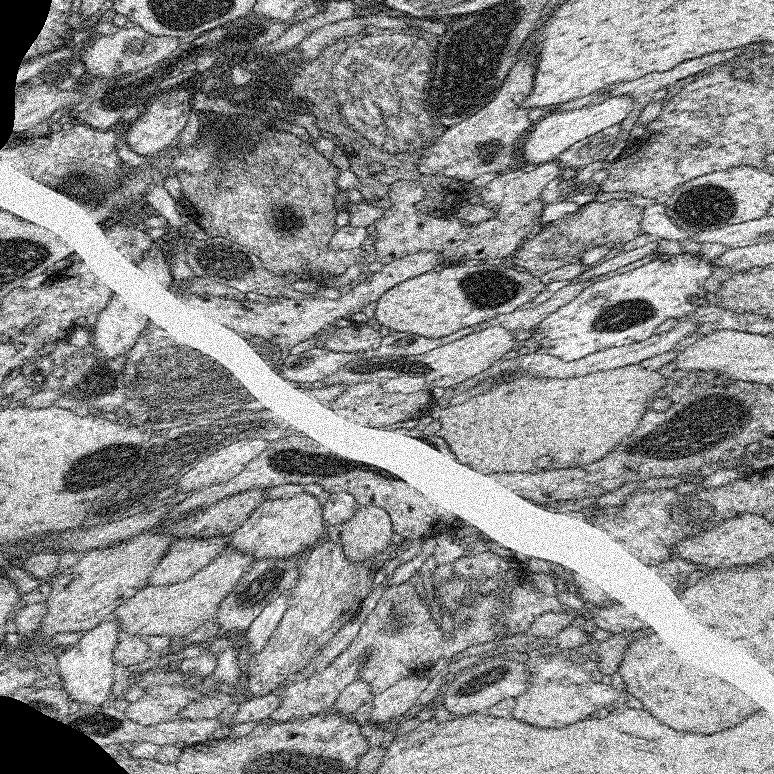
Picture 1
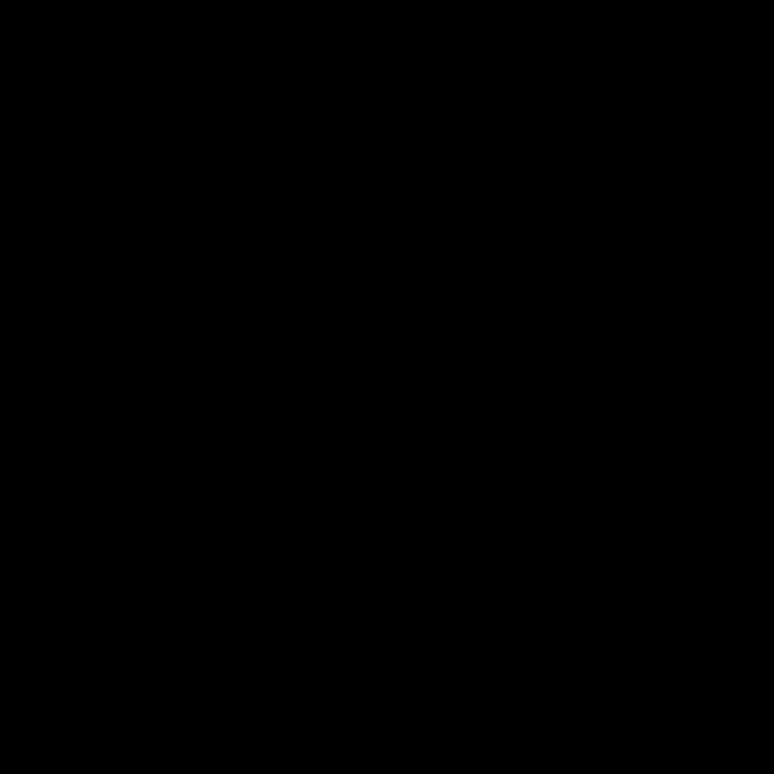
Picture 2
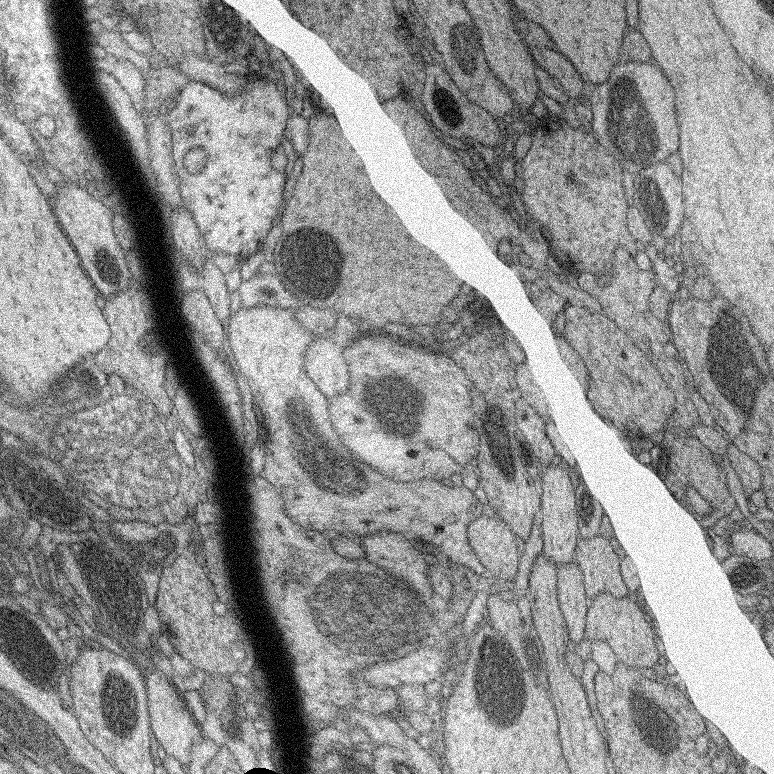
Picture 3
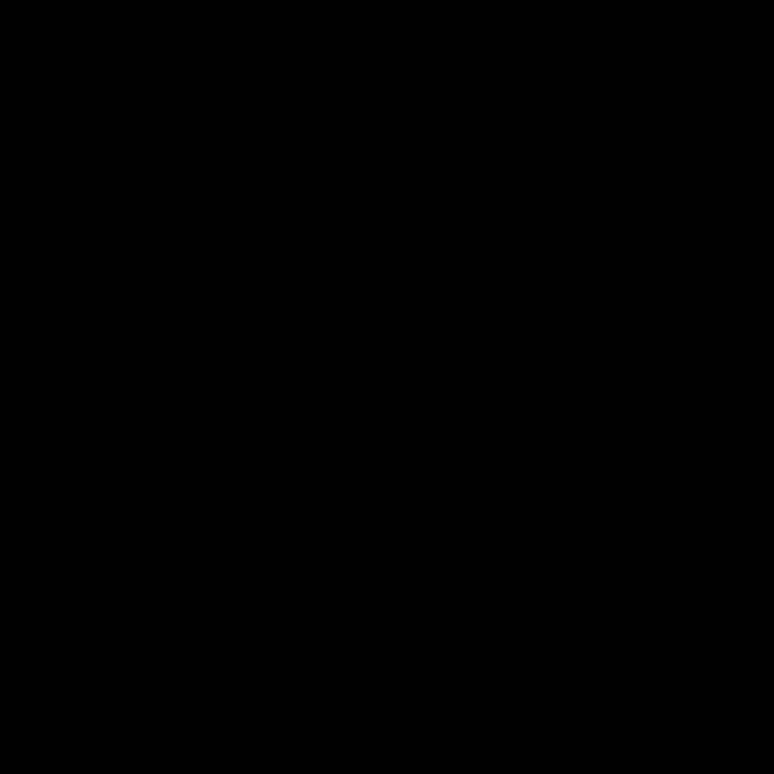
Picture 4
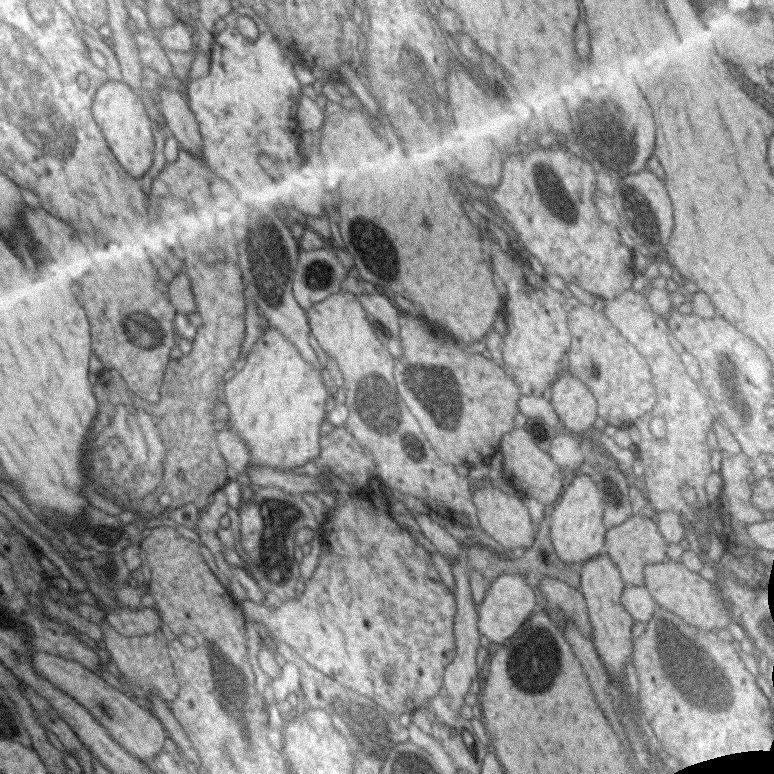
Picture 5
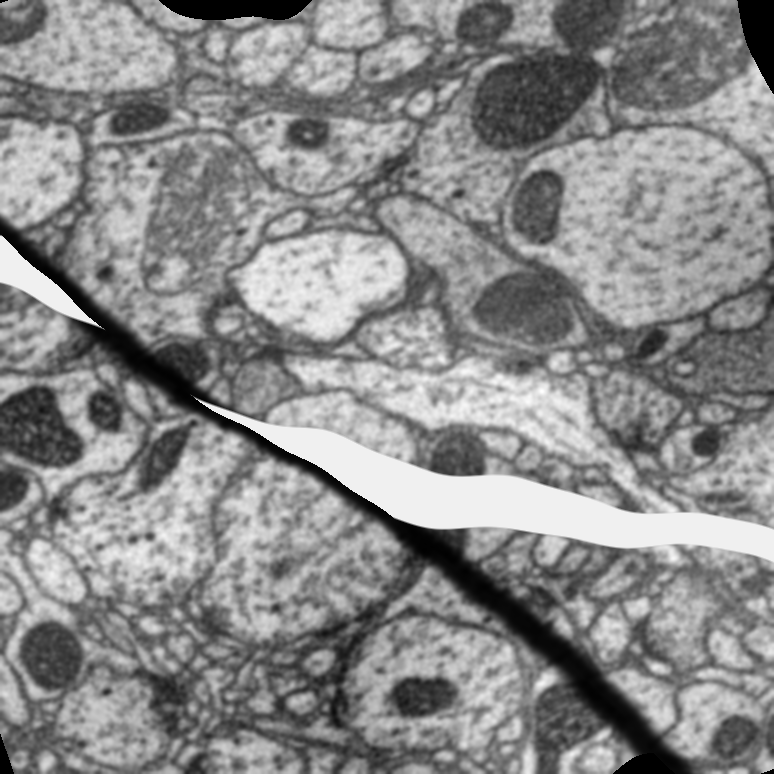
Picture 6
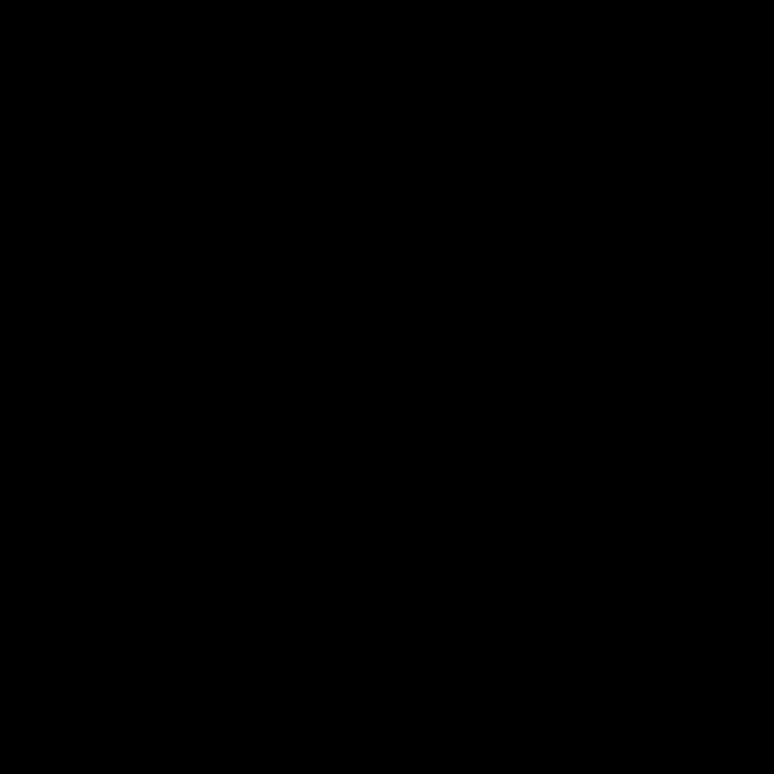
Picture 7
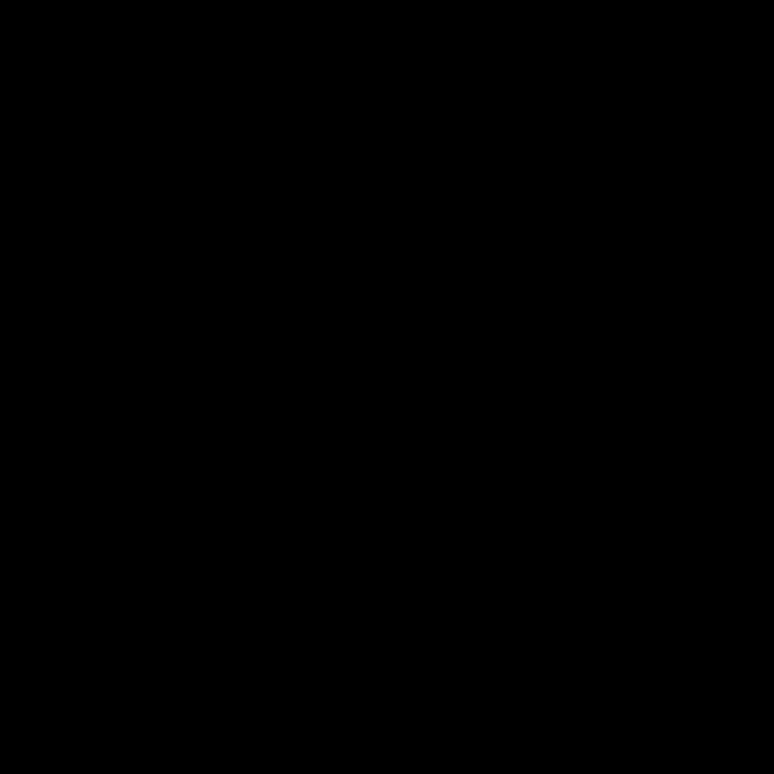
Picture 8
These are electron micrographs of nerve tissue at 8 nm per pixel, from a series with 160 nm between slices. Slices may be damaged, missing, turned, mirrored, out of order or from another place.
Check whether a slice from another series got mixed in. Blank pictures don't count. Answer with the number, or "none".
6

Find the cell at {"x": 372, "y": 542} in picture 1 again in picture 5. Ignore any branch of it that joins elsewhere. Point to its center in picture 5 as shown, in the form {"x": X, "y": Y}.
{"x": 574, "y": 407}

